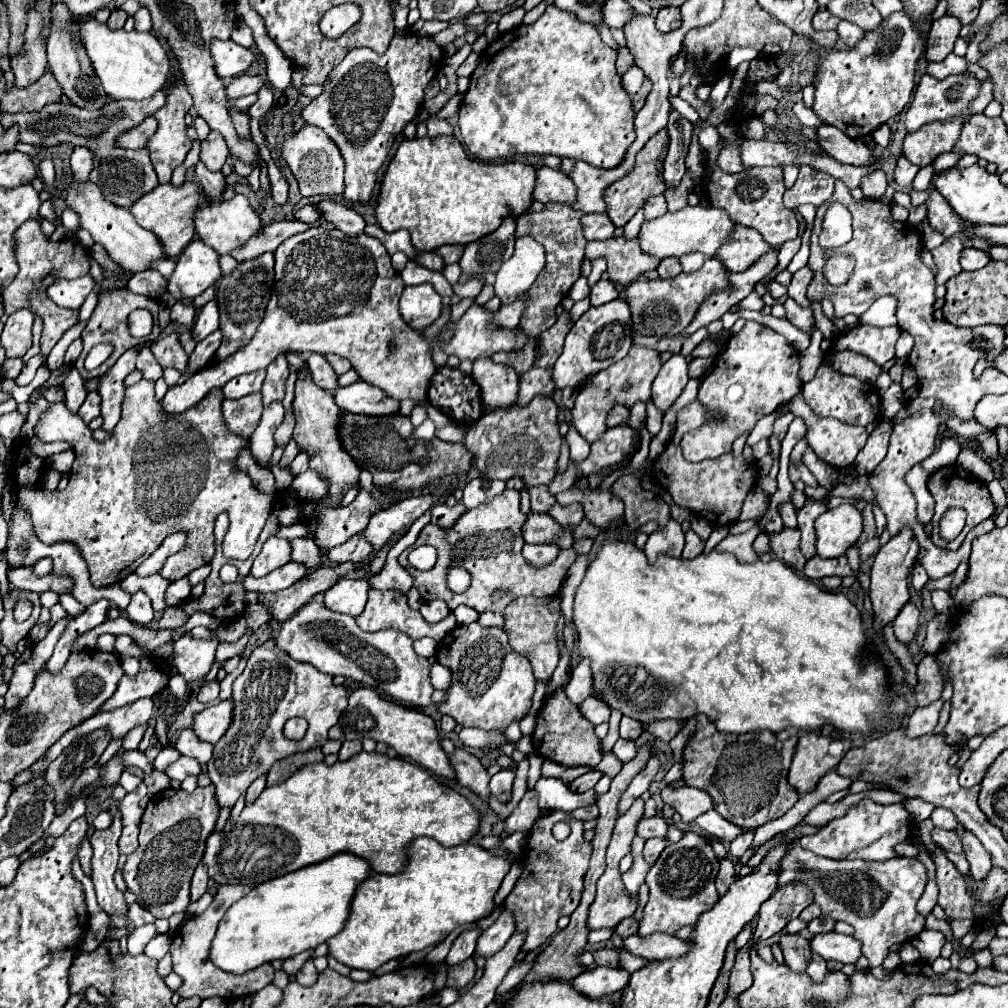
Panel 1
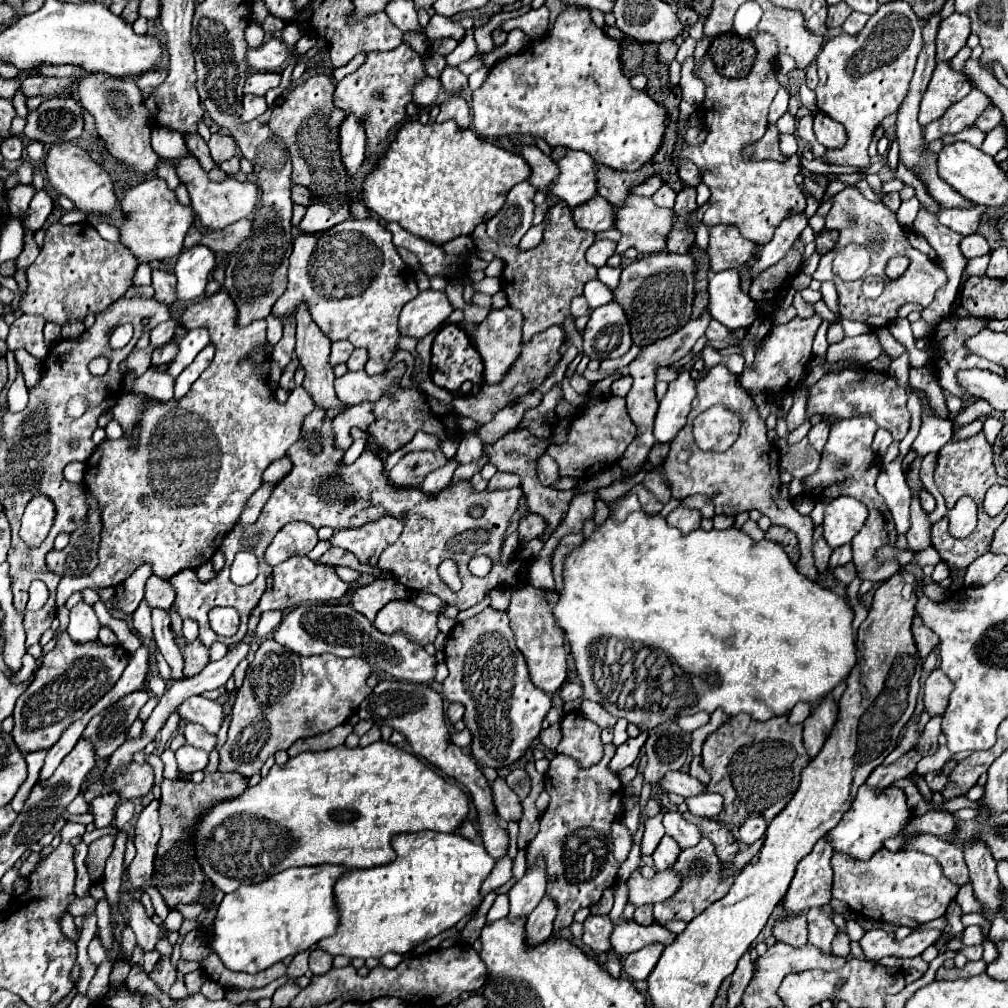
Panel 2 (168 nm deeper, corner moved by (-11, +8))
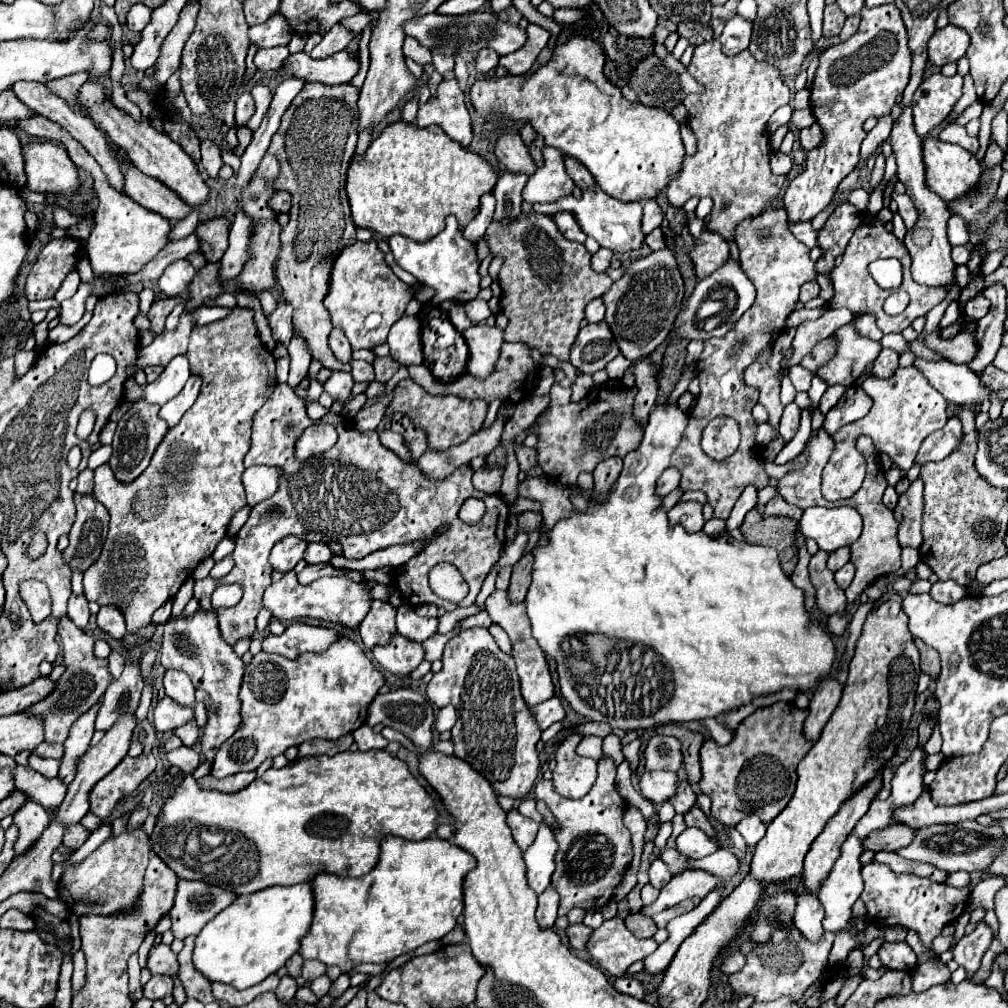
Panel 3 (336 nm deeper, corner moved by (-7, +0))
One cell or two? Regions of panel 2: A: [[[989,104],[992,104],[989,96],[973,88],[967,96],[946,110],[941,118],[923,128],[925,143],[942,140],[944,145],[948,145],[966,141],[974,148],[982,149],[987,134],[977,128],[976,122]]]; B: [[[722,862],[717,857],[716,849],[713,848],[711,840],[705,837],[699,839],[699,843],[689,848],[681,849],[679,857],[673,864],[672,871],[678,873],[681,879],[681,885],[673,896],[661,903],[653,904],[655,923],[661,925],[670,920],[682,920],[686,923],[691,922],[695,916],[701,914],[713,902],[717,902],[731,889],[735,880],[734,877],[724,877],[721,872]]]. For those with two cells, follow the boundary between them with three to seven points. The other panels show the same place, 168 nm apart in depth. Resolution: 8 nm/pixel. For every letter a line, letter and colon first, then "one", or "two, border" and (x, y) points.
A: two, border (975, 126), (971, 125), (956, 133), (947, 134), (942, 139)
B: one

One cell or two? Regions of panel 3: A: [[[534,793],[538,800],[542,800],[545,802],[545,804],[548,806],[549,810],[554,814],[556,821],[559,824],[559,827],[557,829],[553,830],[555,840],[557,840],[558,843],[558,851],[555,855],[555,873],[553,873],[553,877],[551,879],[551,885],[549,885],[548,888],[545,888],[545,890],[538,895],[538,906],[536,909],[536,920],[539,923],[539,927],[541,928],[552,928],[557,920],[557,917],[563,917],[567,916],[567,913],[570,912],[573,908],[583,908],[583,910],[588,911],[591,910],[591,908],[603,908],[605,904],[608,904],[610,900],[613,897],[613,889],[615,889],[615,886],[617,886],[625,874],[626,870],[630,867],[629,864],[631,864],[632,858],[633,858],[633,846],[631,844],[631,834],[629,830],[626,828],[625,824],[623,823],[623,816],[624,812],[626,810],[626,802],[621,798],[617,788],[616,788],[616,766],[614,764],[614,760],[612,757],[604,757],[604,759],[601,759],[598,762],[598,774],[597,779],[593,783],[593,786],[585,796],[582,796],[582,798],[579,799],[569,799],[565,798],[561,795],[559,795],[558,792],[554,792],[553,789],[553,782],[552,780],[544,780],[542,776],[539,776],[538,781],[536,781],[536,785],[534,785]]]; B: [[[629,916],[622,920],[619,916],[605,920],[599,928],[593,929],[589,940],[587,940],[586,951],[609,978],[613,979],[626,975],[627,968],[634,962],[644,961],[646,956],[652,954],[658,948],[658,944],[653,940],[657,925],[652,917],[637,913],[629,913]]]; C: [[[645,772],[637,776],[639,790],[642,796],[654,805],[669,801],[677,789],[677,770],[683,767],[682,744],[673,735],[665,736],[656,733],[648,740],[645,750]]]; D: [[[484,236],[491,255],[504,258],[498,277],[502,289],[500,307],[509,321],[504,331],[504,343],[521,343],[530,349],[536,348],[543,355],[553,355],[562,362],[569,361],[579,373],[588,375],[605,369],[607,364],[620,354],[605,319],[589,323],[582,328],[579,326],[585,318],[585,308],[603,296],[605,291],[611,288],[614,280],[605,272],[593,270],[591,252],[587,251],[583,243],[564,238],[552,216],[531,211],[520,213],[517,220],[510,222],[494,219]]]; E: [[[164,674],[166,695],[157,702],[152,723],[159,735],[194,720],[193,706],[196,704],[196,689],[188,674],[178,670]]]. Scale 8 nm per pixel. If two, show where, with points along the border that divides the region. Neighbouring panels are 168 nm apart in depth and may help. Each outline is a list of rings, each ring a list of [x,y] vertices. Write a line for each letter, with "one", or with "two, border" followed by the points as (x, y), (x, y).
A: two, border (549, 885), (559, 897), (558, 915)
B: two, border (624, 920), (625, 926), (636, 937), (652, 939)
C: two, border (646, 769), (665, 769), (676, 773)
D: two, border (580, 328), (570, 345), (569, 360)
E: two, border (165, 695), (174, 699), (182, 706), (192, 708)

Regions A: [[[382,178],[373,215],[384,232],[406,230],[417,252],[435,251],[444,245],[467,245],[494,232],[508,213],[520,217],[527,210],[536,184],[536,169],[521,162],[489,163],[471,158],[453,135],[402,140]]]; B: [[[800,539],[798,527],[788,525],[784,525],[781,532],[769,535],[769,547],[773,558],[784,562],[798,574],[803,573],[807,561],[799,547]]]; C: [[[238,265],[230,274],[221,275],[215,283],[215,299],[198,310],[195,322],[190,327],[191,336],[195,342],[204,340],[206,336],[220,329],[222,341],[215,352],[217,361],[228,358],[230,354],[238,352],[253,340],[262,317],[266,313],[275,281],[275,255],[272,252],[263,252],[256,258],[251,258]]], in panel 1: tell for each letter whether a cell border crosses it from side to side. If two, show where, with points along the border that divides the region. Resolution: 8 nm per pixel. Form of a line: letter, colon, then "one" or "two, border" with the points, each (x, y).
A: one
B: one
C: two, border (215, 299), (218, 314), (219, 328)

